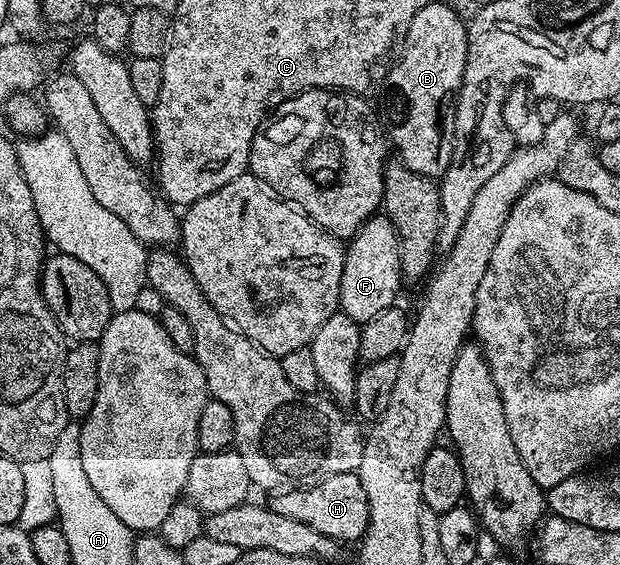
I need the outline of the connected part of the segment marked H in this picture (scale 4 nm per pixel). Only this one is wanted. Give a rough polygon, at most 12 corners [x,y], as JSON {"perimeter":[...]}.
{"perimeter":[[359,472],[277,491],[270,506],[337,542],[368,531]]}

